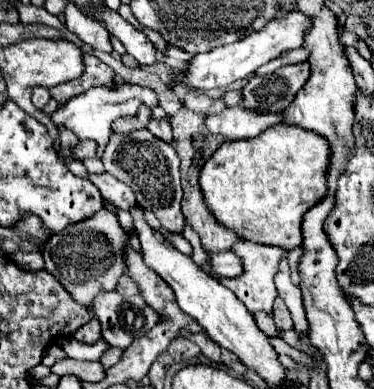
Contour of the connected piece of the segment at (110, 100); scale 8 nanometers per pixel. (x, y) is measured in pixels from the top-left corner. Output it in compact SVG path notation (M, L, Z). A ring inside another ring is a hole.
M122 84L122 86L116 86L114 90L98 86L98 88L92 88L92 90L76 96L76 98L72 98L66 106L58 108L56 114L52 114L52 122L56 126L66 126L80 140L86 140L86 138L88 140L96 140L98 142L97 157L101 159L106 144L108 144L108 138L112 134L110 124L118 116L136 114L136 110L138 110L140 104L146 104L148 108L154 108L158 104L156 94L150 88L142 88L142 86L134 86L134 84Z

